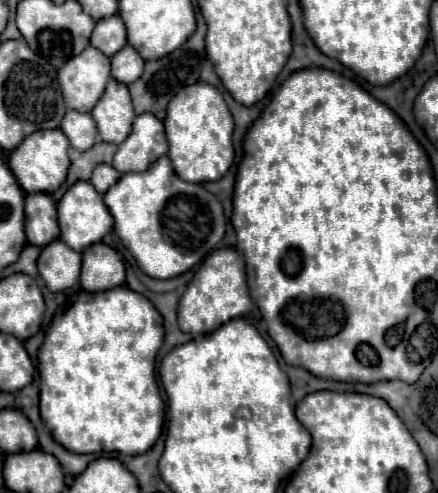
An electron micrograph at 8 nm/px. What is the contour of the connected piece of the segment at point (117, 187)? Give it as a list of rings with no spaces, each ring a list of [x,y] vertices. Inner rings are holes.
[[[160,156],[148,166],[146,172],[128,172],[120,176],[120,180],[104,194],[104,202],[114,216],[114,230],[118,238],[136,258],[140,270],[150,278],[166,280],[188,272],[192,266],[202,262],[208,252],[214,250],[226,232],[226,218],[218,198],[200,184],[190,184],[178,178],[168,156]]]

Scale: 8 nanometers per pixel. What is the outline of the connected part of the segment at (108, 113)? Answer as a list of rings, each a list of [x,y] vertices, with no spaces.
[[[110,78],[106,92],[90,112],[98,124],[98,134],[104,142],[120,144],[128,138],[134,122],[134,108],[126,84]]]

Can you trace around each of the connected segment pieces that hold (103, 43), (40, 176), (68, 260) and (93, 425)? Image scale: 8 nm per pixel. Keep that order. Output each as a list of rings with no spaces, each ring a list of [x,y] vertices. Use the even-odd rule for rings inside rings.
[[[118,14],[114,18],[104,18],[102,22],[96,22],[94,34],[90,38],[90,44],[106,56],[114,56],[118,50],[126,46],[126,26]]]
[[[38,130],[18,146],[12,156],[10,156],[10,170],[18,178],[20,186],[24,192],[44,192],[52,194],[60,184],[66,180],[70,168],[70,158],[68,158],[68,142],[62,130]]]
[[[54,240],[50,246],[42,248],[38,258],[38,272],[52,292],[62,292],[78,282],[80,262],[80,252],[70,250],[70,246],[66,246],[62,240]]]
[[[128,286],[106,290],[106,294],[78,292],[74,302],[54,316],[38,356],[40,416],[52,438],[74,454],[120,452],[134,456],[148,452],[164,422],[164,400],[154,376],[156,352],[162,340],[162,316],[142,294]]]

